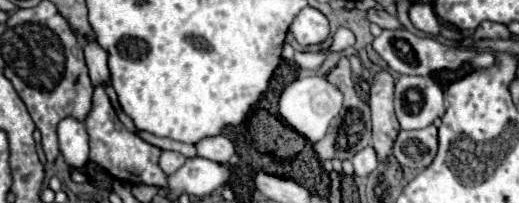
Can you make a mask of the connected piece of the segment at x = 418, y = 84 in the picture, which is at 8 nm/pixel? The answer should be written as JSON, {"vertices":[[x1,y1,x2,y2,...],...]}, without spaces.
{"vertices":[[400,76,394,92,396,118,402,130,420,130,444,116,444,92,424,76]]}

